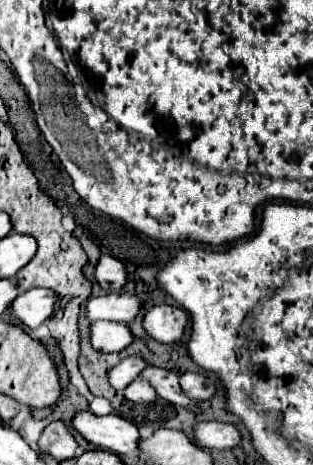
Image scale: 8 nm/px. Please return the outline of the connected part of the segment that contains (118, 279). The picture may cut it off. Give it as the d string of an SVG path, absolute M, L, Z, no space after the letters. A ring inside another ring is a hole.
M101 256L95 268L95 282L109 292L119 292L127 280L125 266L113 256Z

